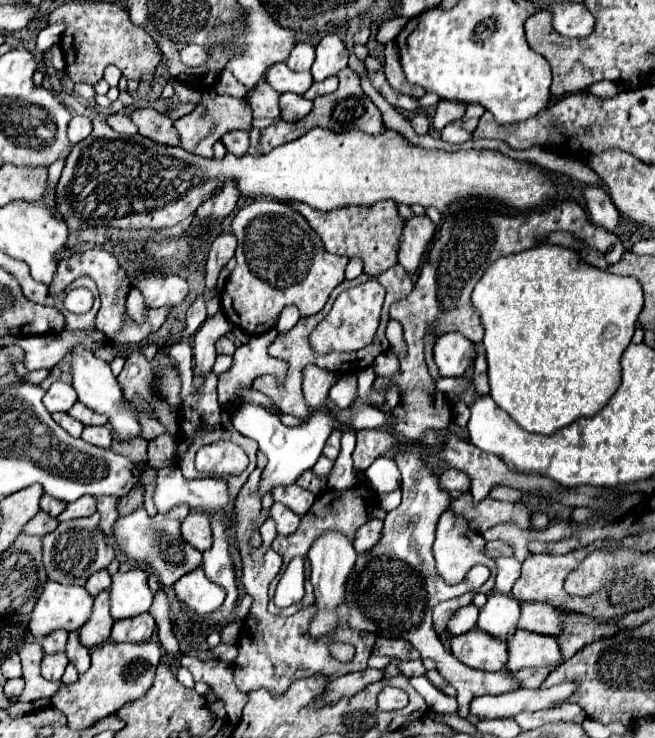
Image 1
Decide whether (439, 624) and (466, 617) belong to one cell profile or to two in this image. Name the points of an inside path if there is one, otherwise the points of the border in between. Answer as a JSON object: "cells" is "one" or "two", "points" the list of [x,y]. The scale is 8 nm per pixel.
{"cells":"two","points":[[447,631],[448,622],[450,621],[450,618],[460,608],[463,608],[464,606],[469,606],[473,603]]}

